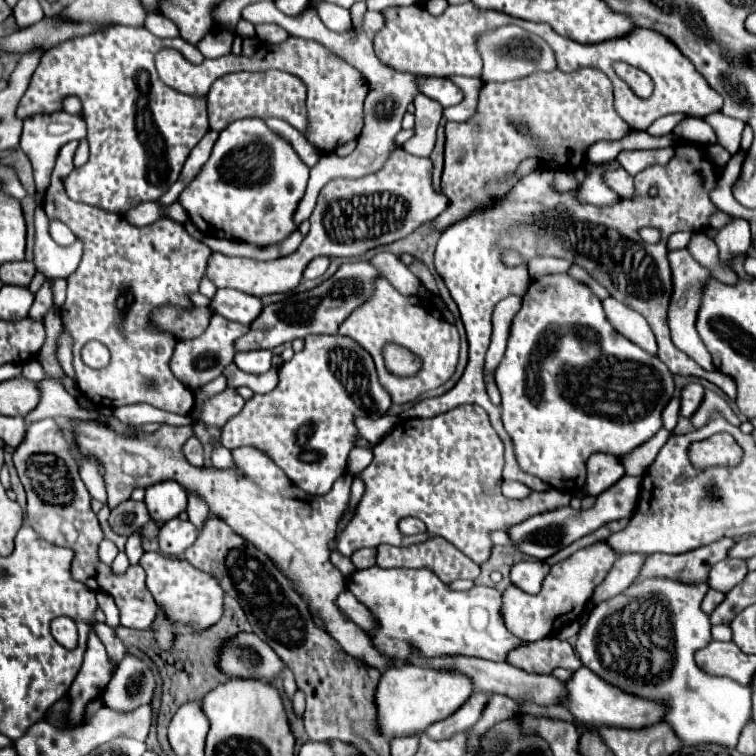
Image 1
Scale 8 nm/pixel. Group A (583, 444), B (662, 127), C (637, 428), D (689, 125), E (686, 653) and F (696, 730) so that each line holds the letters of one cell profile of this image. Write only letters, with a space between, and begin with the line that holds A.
A C
B
D
E F

